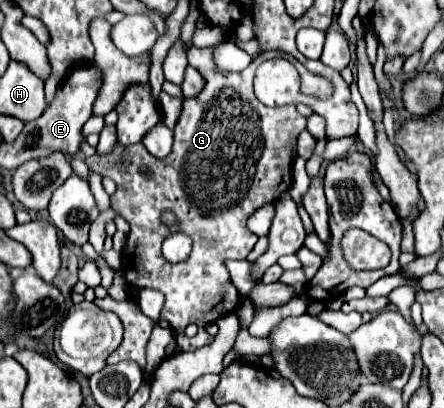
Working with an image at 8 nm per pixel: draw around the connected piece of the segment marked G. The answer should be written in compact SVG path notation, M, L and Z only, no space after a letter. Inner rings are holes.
M190 48L190 64L202 74L204 88L196 98L186 98L182 114L176 122L176 136L174 136L174 148L172 152L158 160L146 150L142 143L132 146L122 146L120 142L114 146L112 154L108 156L90 156L86 158L86 164L90 170L96 170L102 176L110 176L118 190L112 200L112 208L118 216L126 218L130 224L130 232L122 250L122 272L124 278L134 290L142 288L160 288L160 292L166 296L166 306L162 310L162 318L172 324L172 330L176 332L176 340L182 350L196 350L206 344L210 344L214 338L206 332L206 326L216 322L220 316L226 316L228 312L234 312L234 308L240 306L240 294L236 286L232 286L226 260L244 260L254 244L258 242L258 236L248 230L246 222L252 216L254 210L268 202L276 202L280 194L284 194L290 188L292 180L292 162L294 162L294 150L290 144L298 140L298 134L306 128L304 116L296 112L296 106L278 106L268 108L264 106L254 90L252 80L254 72L258 68L256 62L249 64L242 72L214 72L216 64L212 62L212 48ZM140 166L148 166L152 170L152 178L142 178ZM172 210L176 216L174 226L162 224L162 212ZM172 232L184 232L194 240L194 250L188 260L180 264L170 264L162 256L162 242ZM194 322L198 324L200 332L194 338L182 338L184 328Z

